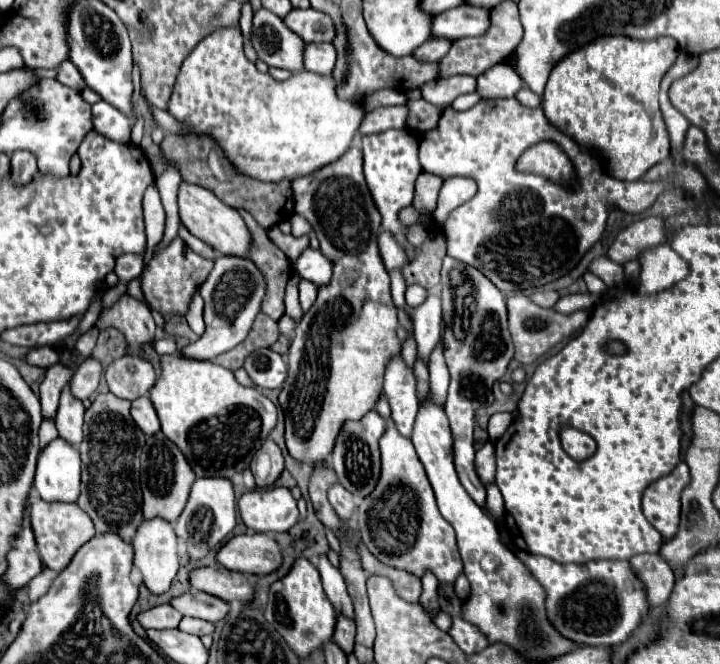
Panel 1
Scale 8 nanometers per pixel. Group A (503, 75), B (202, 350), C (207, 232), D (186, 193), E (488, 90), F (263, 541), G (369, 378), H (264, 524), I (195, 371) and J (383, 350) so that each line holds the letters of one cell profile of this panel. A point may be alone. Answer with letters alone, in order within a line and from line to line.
A E
B
C D
F
G J
H
I

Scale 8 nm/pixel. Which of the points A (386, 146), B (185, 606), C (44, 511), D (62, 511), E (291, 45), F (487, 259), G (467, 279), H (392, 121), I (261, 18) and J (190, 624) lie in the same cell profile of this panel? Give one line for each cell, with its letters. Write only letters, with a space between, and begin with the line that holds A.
A
B
C D
E I
F
G
H
J

